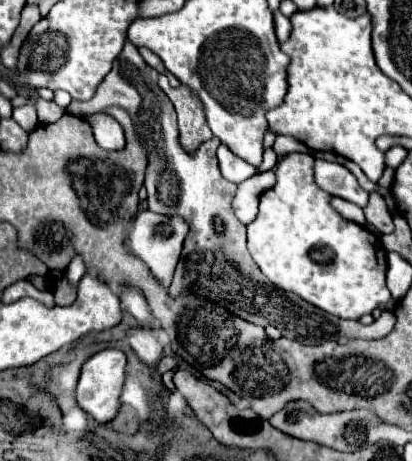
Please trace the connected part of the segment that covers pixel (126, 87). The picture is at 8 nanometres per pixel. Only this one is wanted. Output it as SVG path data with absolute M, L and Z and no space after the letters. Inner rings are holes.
M125 43L121 55L115 59L113 69L109 71L109 75L103 79L103 83L99 85L97 93L93 99L89 101L71 101L69 111L105 111L107 107L121 107L131 115L133 121L133 129L137 131L141 145L147 149L147 173L145 173L145 185L147 185L147 203L149 209L153 213L177 213L181 215L187 223L189 223L189 235L185 239L183 245L183 253L179 259L179 265L175 269L175 277L173 283L169 287L169 293L173 297L177 297L183 291L191 291L191 293L199 293L199 295L207 295L213 301L219 301L227 311L239 315L245 321L251 321L255 325L267 327L267 325L275 325L283 331L285 337L289 339L297 339L305 345L321 345L327 339L337 341L339 337L349 337L349 339L381 339L385 337L393 325L395 325L395 313L393 311L383 311L379 319L375 319L371 325L361 325L359 321L345 321L339 319L335 315L329 315L309 303L305 303L299 295L287 295L281 289L277 289L273 283L269 283L269 279L265 279L265 275L261 273L261 269L257 267L257 263L253 263L247 245L245 245L245 225L241 221L235 219L233 209L231 209L231 201L235 197L237 185L229 183L221 171L219 171L219 161L215 159L215 149L219 147L219 139L213 137L211 141L201 143L195 153L185 153L181 143L179 143L179 129L177 129L177 115L175 109L169 101L169 97L161 91L161 87L157 85L159 73L155 69L151 69L143 57L139 55L137 47L131 43Z

